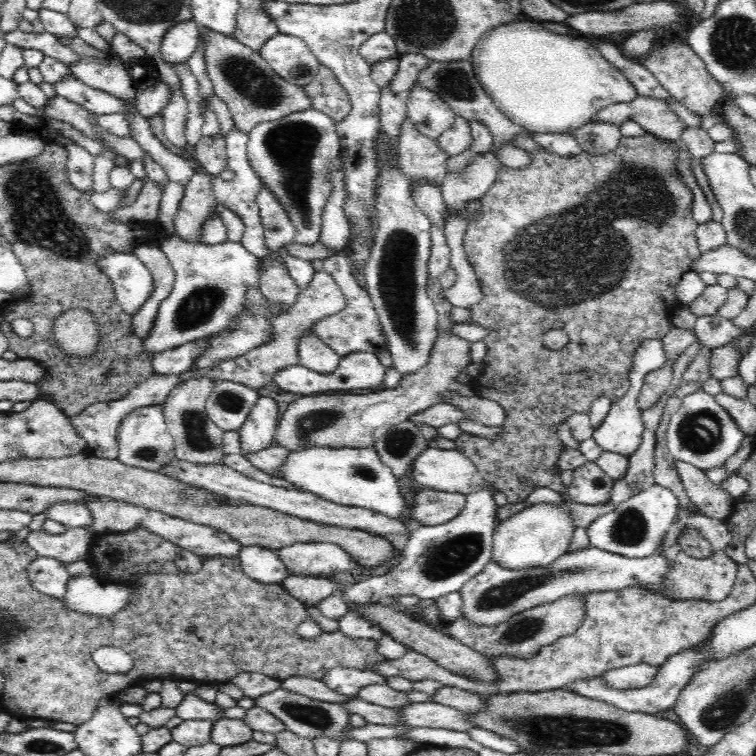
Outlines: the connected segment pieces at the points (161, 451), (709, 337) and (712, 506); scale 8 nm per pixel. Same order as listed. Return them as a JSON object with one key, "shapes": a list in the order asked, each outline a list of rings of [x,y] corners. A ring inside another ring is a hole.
{"shapes":[[[[153,403],[147,407],[135,408],[126,415],[117,430],[117,459],[126,466],[135,466],[150,472],[159,472],[176,459],[173,436],[167,431],[163,404]]],[[[714,313],[697,317],[692,331],[696,334],[698,342],[702,343],[702,347],[716,350],[719,346],[728,344],[733,338],[741,336],[747,329],[738,328],[731,320]]],[[[674,459],[674,464],[687,495],[701,513],[728,520],[737,499],[713,483],[702,469],[678,459]]]]}

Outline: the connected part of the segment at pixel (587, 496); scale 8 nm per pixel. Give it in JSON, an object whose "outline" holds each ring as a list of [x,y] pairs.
{"outline":[[[587,460],[573,470],[573,481],[566,490],[566,497],[580,504],[606,504],[614,481],[596,461]]]}

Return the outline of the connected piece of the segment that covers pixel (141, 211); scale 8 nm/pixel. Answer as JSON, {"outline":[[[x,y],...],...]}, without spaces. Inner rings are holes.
{"outline":[[[146,180],[133,203],[109,213],[112,221],[156,222],[162,195],[163,189],[159,184]]]}

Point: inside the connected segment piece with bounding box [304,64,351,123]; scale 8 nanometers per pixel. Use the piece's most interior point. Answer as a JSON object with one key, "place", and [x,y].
{"place":[327,94]}

